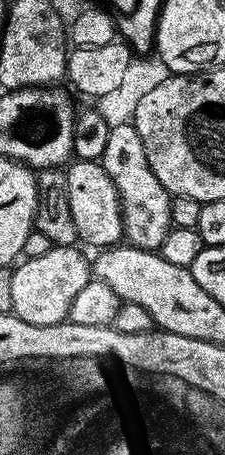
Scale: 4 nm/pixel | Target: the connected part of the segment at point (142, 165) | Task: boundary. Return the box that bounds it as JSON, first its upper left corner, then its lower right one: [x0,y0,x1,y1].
[100,123,172,252]

